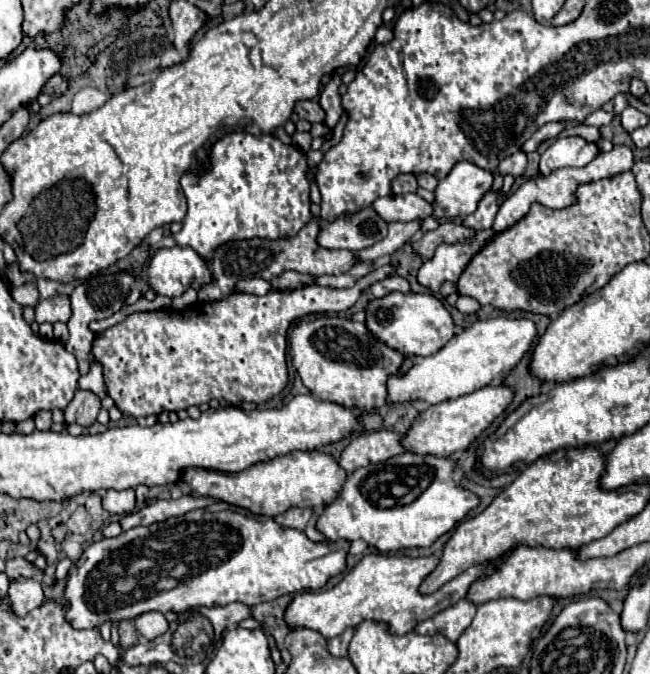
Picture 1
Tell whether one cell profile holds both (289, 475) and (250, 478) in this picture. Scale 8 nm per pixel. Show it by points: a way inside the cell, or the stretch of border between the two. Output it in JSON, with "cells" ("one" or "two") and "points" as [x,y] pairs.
{"cells":"one","points":[[270,477]]}

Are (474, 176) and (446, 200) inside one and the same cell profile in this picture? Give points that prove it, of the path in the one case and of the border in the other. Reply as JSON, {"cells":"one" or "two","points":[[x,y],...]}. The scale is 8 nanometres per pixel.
{"cells":"one","points":[[457,190]]}

